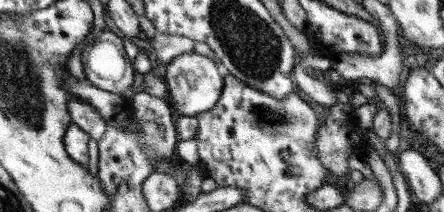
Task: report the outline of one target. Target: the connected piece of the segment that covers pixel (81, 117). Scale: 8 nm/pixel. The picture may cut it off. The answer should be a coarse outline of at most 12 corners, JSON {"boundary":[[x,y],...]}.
{"boundary":[[73,97],[74,124],[99,144],[108,125],[97,108]]}

